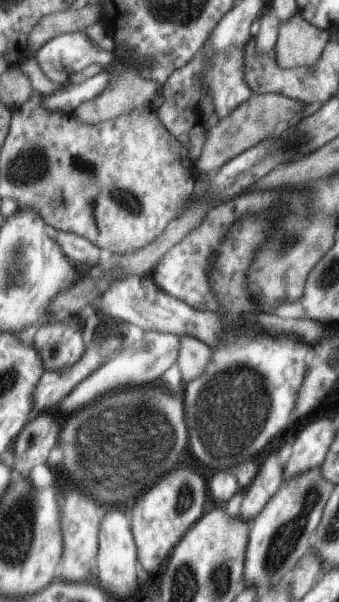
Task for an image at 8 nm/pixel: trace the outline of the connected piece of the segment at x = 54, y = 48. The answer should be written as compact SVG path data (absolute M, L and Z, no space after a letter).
M82 31L56 35L53 39L47 41L34 57L37 59L41 71L51 78L69 77L71 73L80 73L82 69L93 65L93 63L99 63L99 65L105 68L114 61L114 54L112 52L93 45L93 41Z

